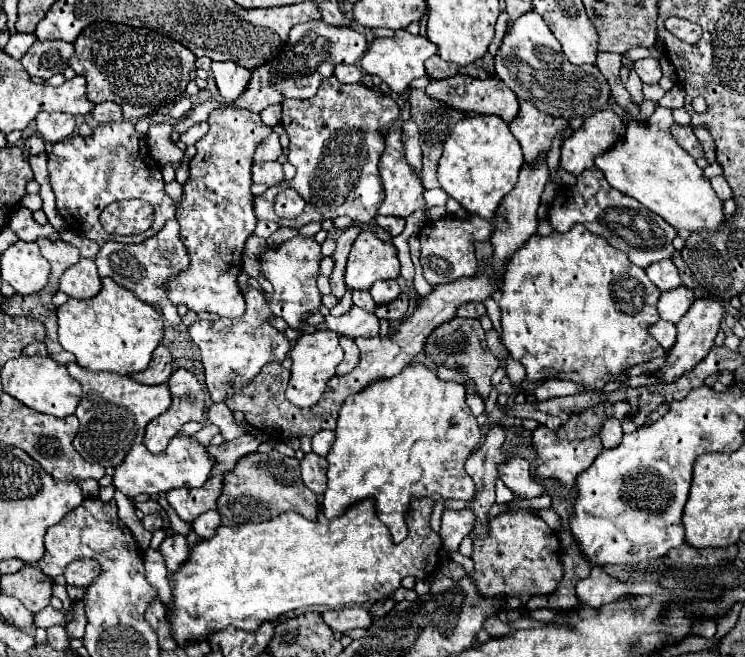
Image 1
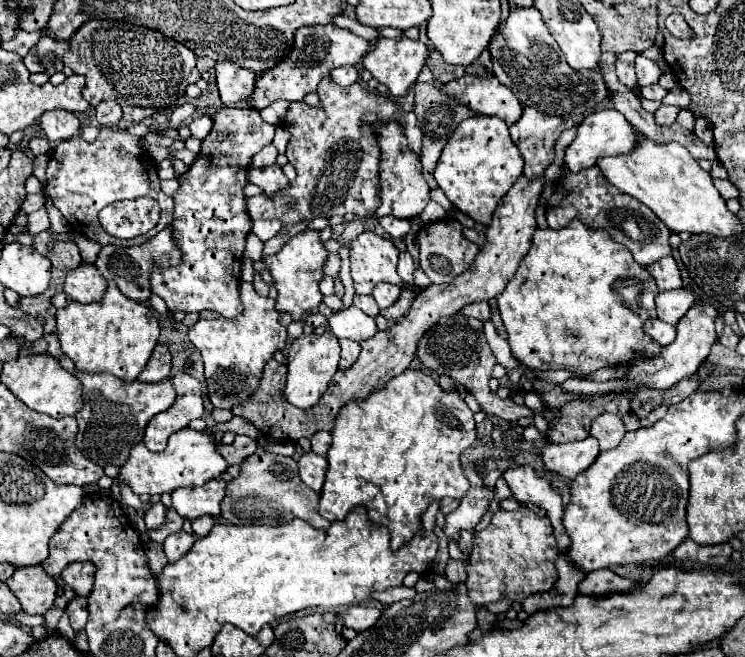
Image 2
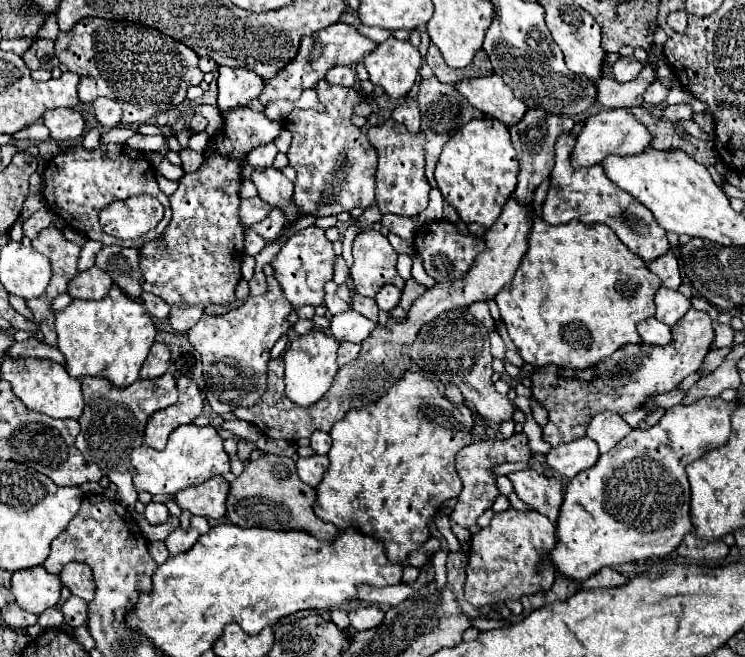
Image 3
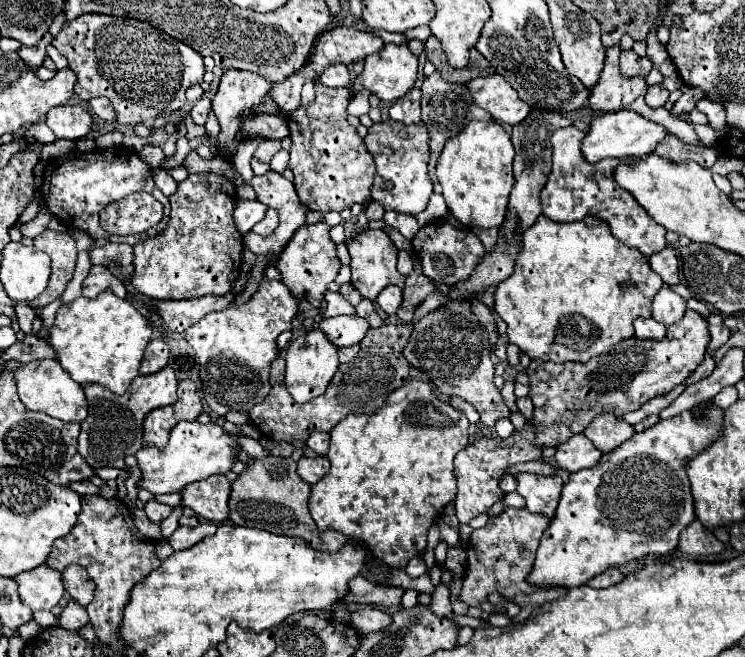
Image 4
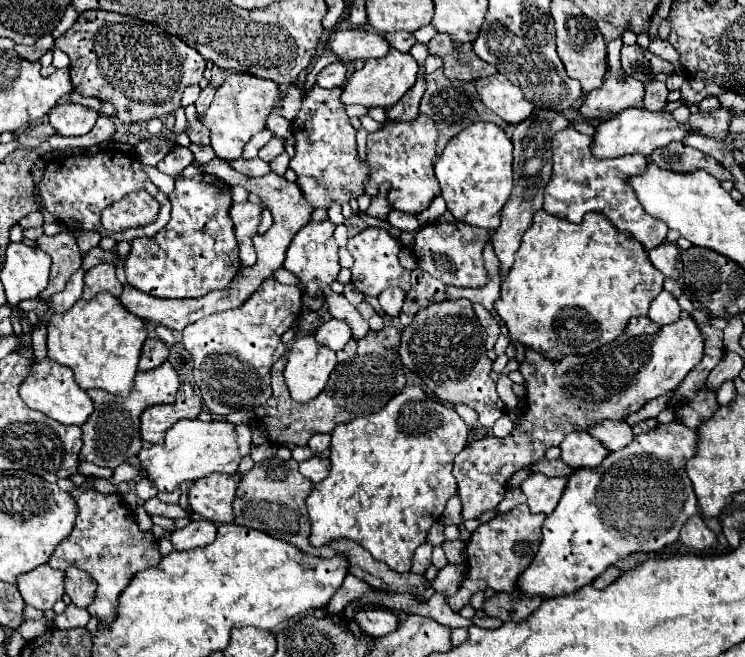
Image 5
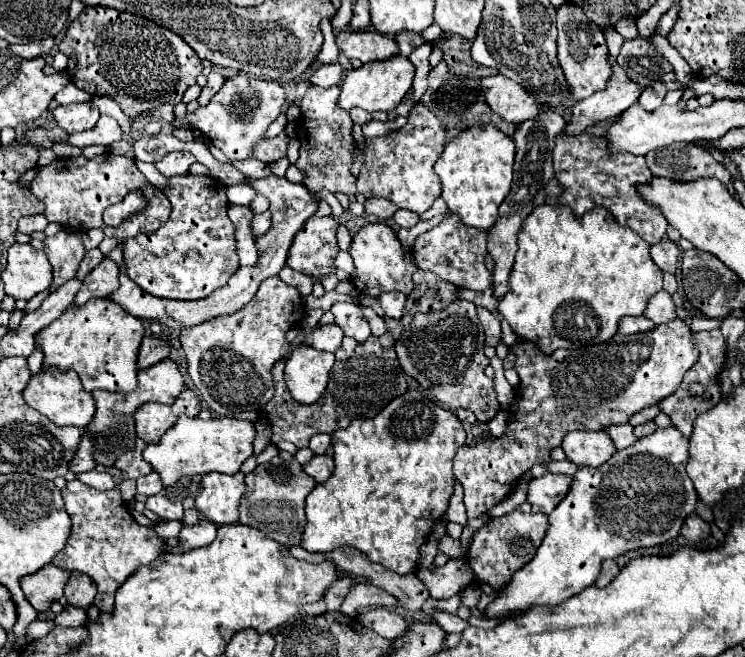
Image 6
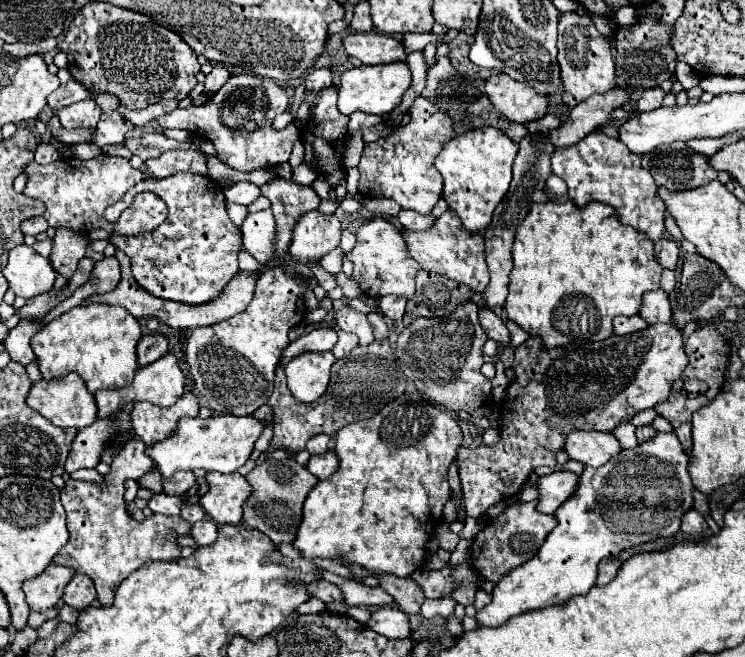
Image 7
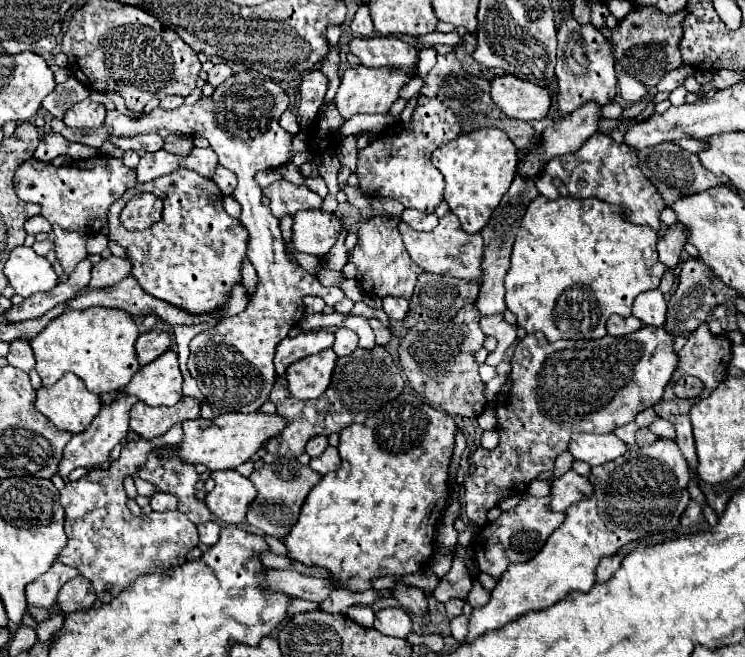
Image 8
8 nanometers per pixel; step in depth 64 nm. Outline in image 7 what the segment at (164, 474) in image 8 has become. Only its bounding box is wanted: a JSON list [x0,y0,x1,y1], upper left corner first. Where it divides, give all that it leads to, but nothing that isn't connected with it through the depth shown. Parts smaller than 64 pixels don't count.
[162,472,204,526]

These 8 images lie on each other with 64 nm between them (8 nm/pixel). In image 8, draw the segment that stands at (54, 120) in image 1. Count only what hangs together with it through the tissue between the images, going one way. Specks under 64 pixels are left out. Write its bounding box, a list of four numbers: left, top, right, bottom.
[62,98,106,128]

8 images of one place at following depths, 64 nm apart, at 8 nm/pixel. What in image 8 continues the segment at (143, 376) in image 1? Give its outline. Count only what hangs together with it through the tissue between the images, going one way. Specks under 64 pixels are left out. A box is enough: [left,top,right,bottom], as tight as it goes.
[136,328,170,366]

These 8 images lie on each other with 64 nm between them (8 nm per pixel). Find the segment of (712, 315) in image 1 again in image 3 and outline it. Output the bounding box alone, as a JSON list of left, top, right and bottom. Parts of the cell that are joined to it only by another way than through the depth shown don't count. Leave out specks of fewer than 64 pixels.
[532,308,714,446]

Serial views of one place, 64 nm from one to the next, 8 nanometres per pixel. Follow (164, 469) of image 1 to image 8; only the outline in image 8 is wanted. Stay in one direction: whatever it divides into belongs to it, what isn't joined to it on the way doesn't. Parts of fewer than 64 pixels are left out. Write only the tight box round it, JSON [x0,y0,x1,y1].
[154,412,286,470]

